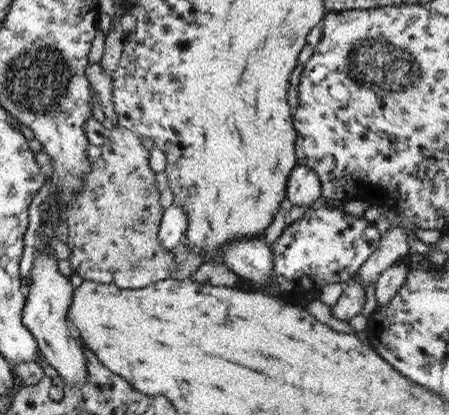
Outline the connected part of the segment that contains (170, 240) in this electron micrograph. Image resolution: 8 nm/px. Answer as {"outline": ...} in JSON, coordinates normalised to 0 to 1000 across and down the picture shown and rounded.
{"outline":[[[381,489],[361,511],[354,552],[350,552],[350,583],[372,602],[394,595],[405,581],[412,549],[416,547],[416,516],[403,496]]]}

